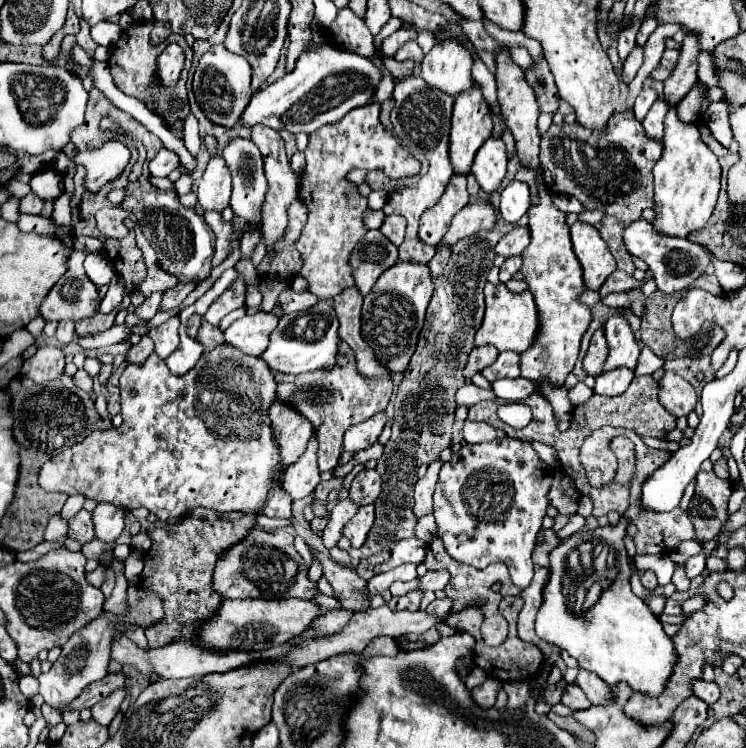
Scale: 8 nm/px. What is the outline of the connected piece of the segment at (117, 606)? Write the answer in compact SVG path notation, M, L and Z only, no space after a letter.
M113 558L110 562L113 570L116 570L116 586L110 594L110 598L104 602L104 610L110 610L118 616L126 614L126 588L128 588L128 580L124 575L124 561Z

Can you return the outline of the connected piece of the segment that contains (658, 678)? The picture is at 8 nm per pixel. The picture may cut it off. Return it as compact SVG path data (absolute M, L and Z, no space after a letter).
M620 518L618 526L596 528L586 534L596 534L602 544L614 548L618 556L618 576L610 588L606 588L600 600L586 614L572 614L566 606L566 598L562 594L562 576L566 570L566 558L572 552L572 542L582 542L584 534L576 534L564 540L550 554L550 580L544 588L544 602L536 616L536 634L566 650L572 658L578 660L580 668L594 672L608 686L616 686L618 682L626 682L634 692L642 692L646 696L662 694L668 678L672 676L674 664L678 660L678 652L674 648L672 638L662 630L660 620L650 612L650 608L632 592L630 588L630 562L624 548L628 522Z

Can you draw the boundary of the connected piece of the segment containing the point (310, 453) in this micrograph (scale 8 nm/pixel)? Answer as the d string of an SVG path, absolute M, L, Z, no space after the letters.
M312 436L306 454L302 454L302 458L294 462L294 466L286 468L282 488L292 500L298 500L310 496L318 484L320 484L320 472L316 464L316 442Z

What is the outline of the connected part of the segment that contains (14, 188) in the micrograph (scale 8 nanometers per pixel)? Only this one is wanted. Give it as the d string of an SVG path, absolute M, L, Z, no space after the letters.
M11 180L7 185L7 189L11 195L18 199L23 198L31 192L29 184L24 184L17 180Z

